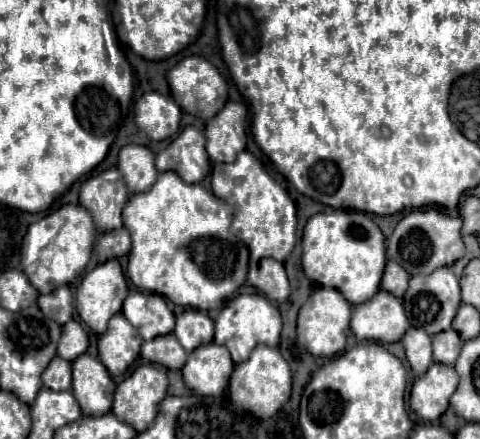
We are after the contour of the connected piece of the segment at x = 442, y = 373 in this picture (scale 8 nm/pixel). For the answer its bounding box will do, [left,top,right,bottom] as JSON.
[409,363,459,421]

